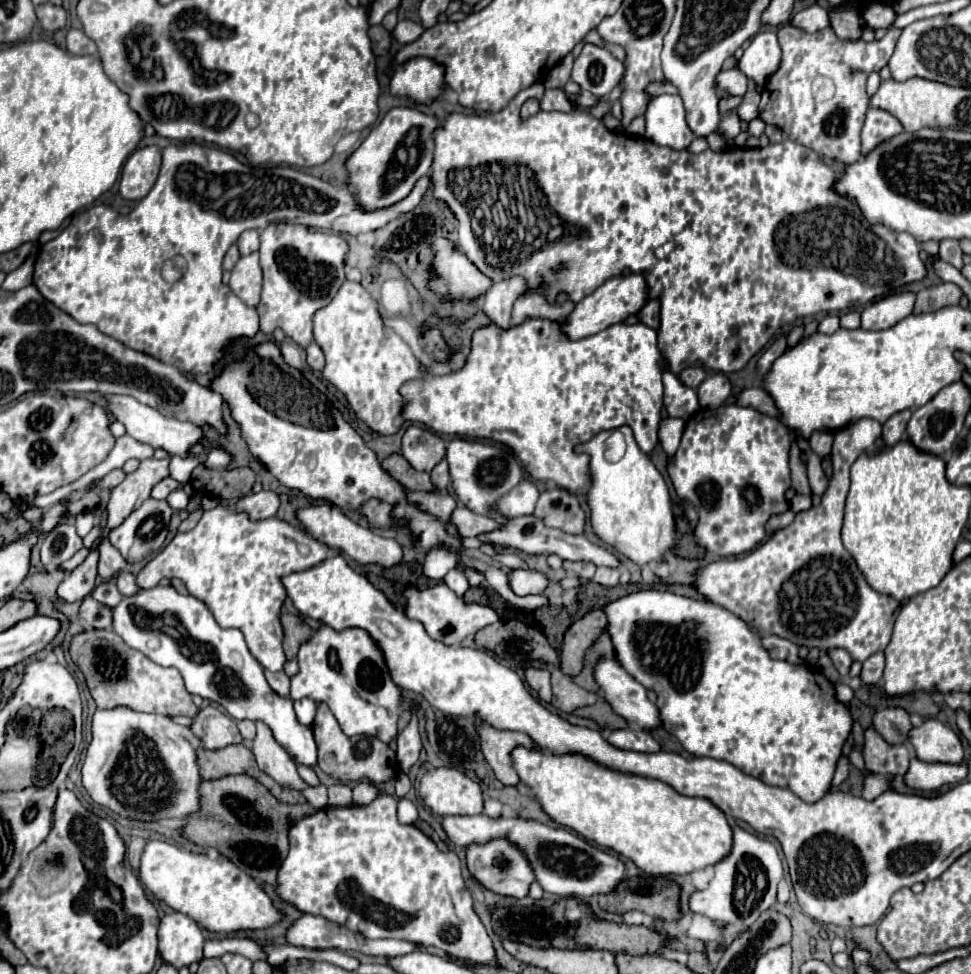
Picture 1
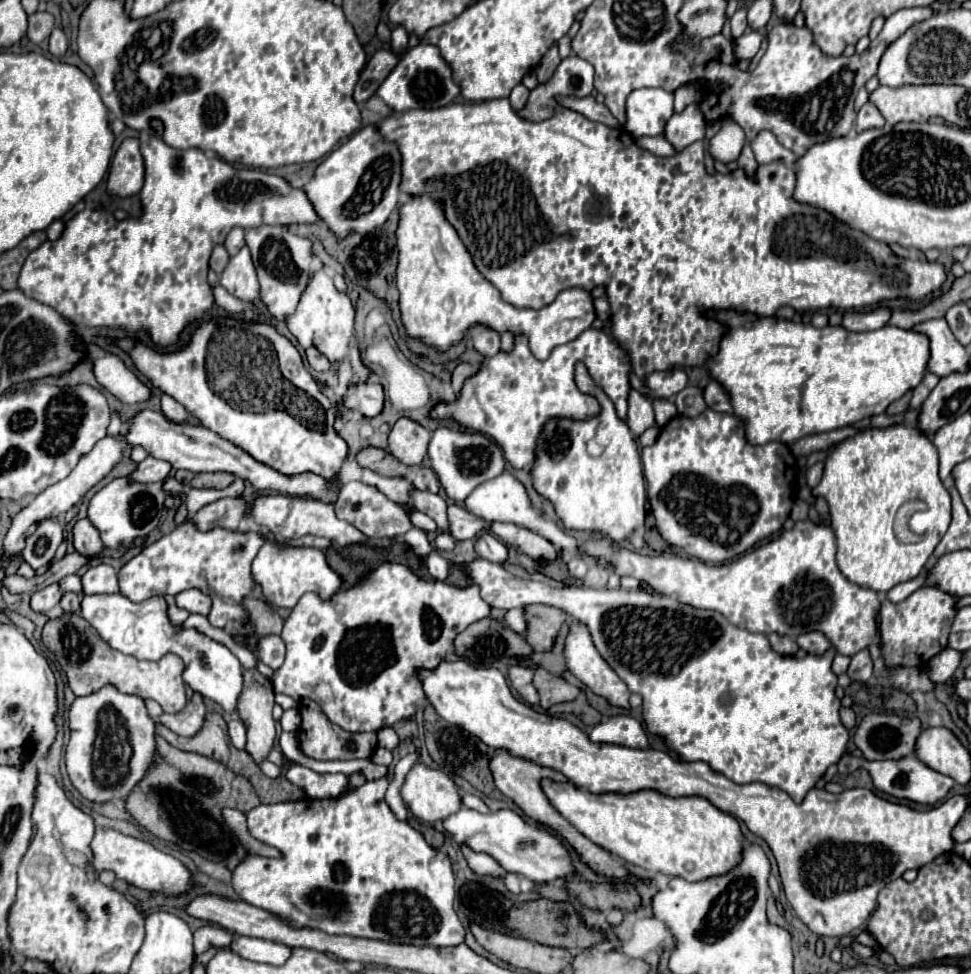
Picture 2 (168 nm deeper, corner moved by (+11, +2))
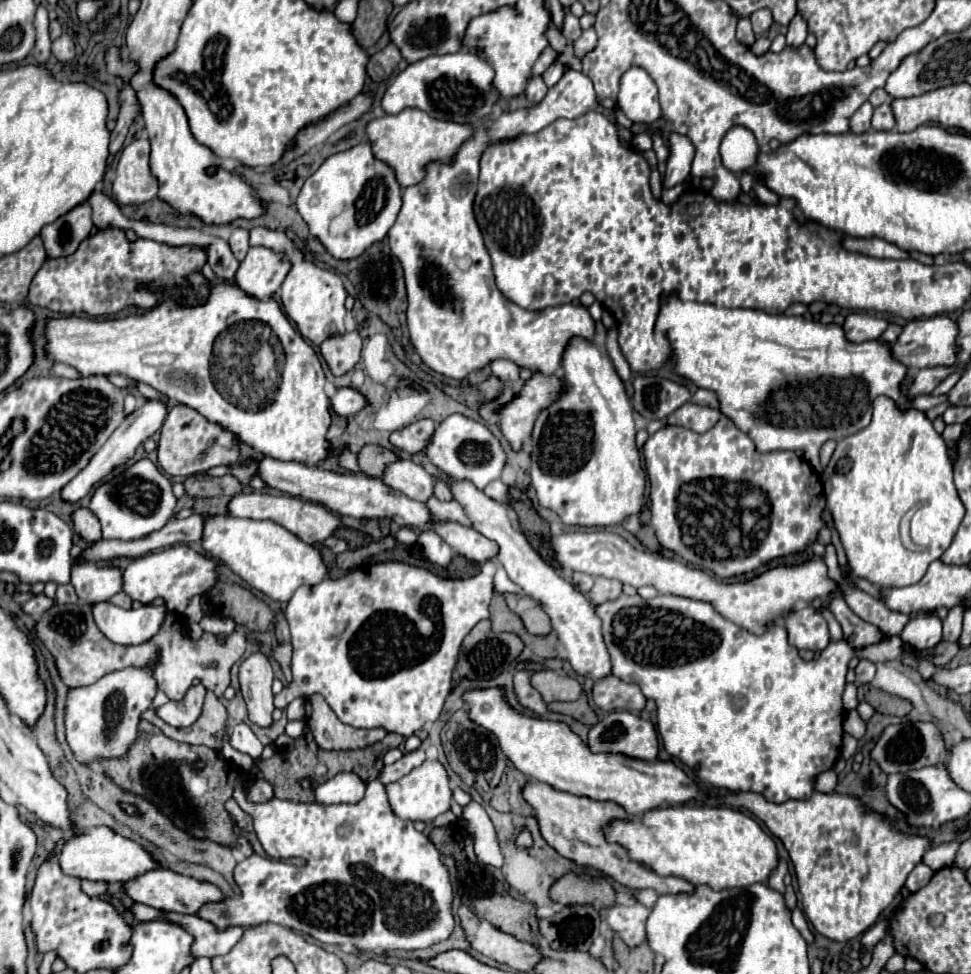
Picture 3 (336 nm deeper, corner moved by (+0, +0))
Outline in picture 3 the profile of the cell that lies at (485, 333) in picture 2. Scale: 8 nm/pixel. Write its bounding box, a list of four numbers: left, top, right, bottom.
[490,360,520,382]

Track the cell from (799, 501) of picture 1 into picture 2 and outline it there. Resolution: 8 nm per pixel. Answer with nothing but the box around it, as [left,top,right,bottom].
[812,424,951,592]

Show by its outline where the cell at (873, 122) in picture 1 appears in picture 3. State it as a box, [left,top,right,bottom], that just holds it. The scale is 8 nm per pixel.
[872,104,896,130]

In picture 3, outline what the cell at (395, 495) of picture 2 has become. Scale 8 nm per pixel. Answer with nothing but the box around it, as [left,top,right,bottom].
[338,446,360,474]

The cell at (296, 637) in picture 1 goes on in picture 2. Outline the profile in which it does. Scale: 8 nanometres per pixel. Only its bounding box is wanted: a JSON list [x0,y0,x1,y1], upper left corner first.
[245,598,285,636]

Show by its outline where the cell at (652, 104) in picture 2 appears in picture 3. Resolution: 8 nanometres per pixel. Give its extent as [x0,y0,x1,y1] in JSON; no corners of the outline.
[618,66,660,124]

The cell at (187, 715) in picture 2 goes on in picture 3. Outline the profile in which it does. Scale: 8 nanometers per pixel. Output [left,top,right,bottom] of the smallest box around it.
[156,684,206,728]

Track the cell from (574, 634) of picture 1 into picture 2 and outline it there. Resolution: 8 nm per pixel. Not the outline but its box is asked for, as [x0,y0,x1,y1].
[525,606,567,652]

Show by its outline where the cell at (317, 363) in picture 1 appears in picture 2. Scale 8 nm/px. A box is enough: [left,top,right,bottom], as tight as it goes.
[305,348,331,370]

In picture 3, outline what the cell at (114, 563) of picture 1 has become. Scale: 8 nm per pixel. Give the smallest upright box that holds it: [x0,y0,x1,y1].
[72,508,102,542]

